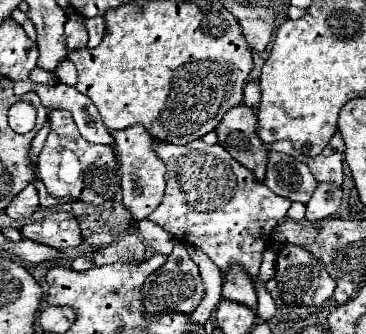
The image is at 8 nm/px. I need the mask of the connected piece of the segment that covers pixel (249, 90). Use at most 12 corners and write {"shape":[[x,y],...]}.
{"shape":[[259,80],[245,82],[243,104],[257,108]]}

